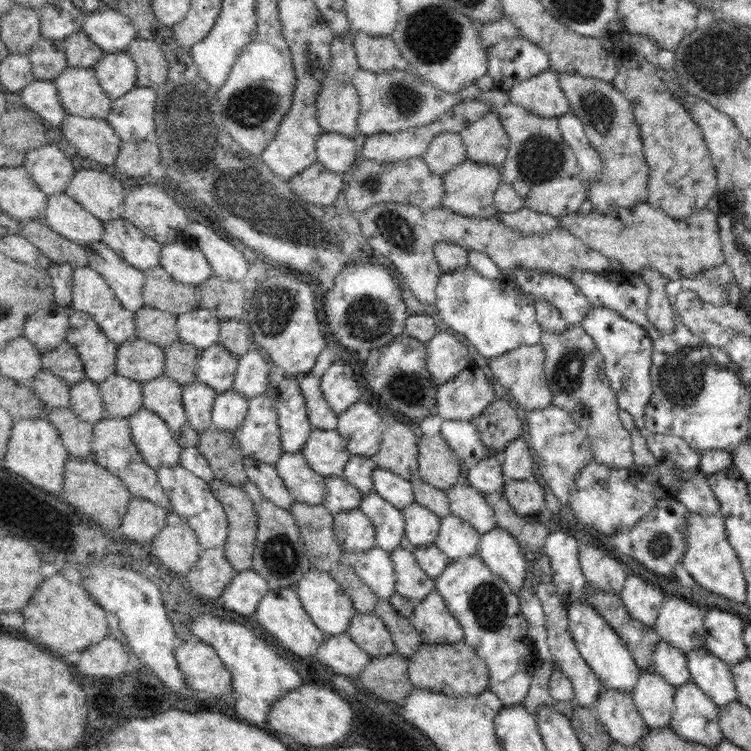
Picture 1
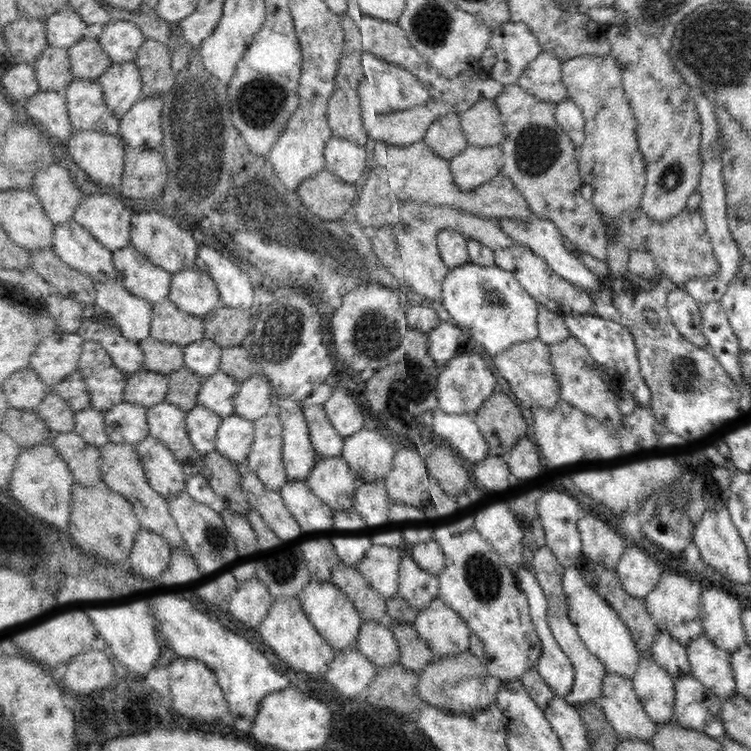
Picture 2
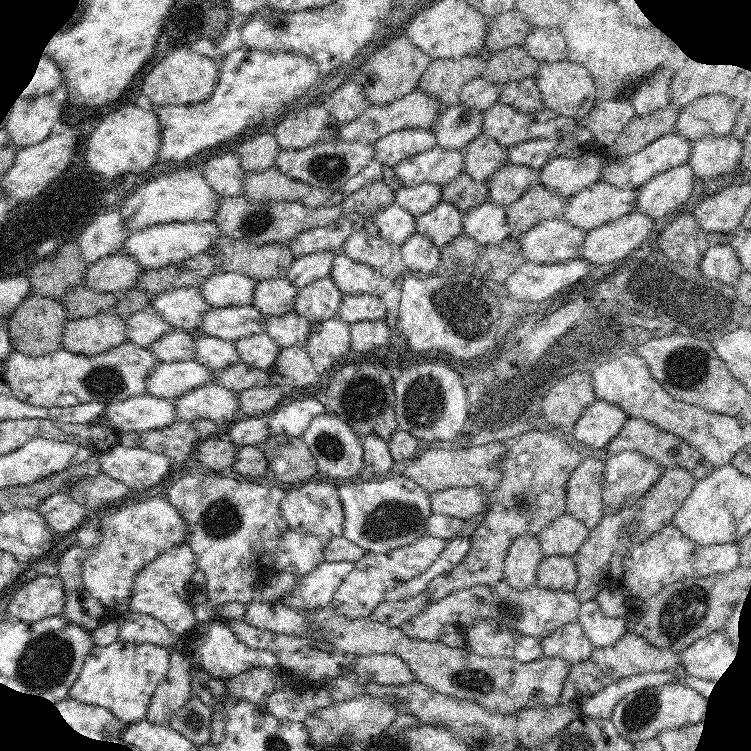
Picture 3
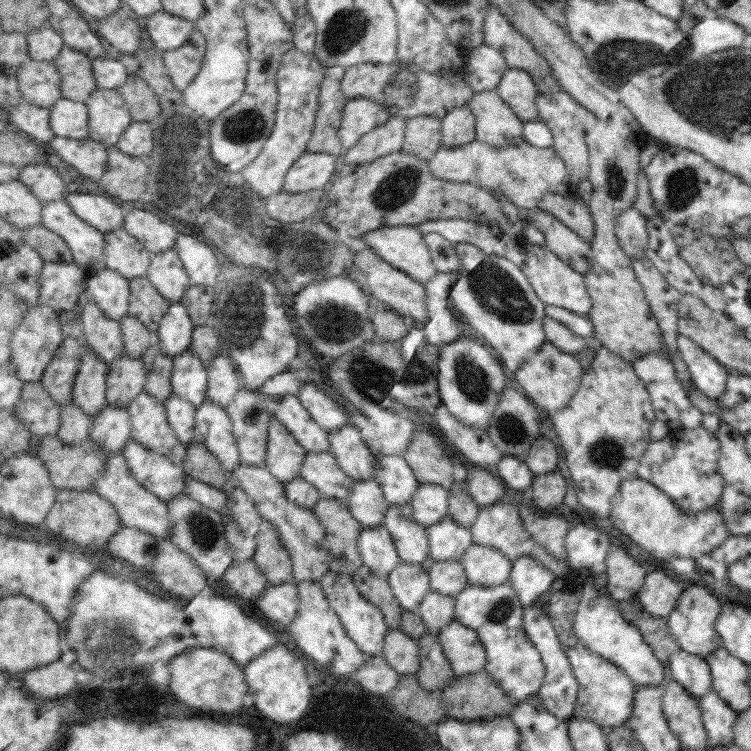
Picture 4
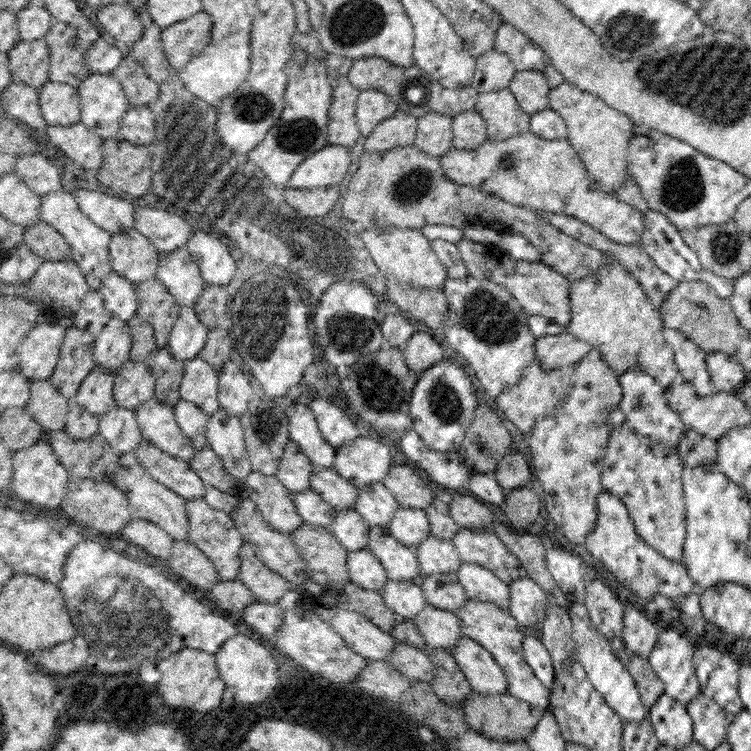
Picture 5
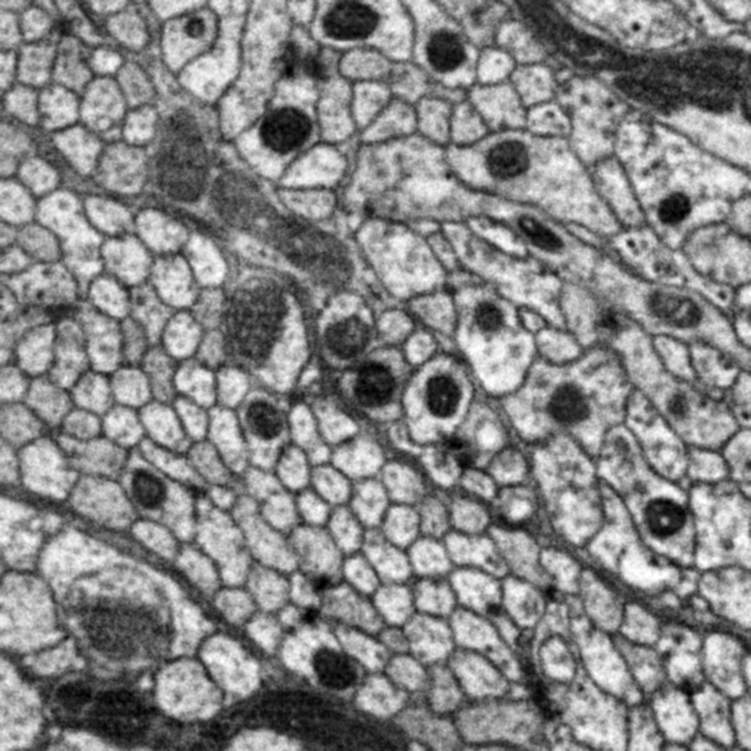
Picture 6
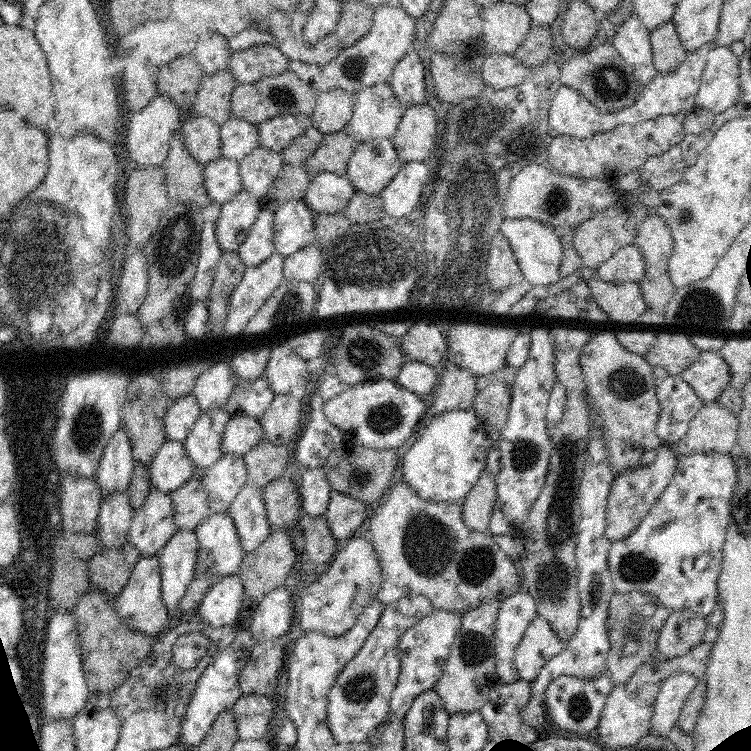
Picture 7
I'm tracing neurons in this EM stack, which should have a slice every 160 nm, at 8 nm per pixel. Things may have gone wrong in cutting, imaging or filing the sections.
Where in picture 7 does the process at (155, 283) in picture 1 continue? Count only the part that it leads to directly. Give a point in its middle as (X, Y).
(334, 156)

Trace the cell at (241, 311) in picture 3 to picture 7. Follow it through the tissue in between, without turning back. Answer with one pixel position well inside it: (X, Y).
(203, 445)

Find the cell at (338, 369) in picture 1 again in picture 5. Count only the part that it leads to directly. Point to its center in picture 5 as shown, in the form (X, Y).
(338, 429)

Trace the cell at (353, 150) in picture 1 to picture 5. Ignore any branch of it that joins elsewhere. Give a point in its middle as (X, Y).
(328, 168)

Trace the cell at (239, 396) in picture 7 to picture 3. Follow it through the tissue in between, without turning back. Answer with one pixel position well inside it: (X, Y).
(291, 330)

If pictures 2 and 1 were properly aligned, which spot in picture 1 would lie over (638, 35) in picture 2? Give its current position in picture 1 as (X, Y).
(634, 59)

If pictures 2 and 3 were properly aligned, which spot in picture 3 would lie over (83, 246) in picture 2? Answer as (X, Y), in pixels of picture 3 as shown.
(660, 164)

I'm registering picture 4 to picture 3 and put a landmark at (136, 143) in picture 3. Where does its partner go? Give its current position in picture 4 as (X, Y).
(288, 686)

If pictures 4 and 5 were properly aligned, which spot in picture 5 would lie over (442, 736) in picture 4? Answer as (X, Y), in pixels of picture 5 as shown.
(452, 736)

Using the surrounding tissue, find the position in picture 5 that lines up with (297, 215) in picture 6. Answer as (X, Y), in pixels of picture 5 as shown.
(299, 215)

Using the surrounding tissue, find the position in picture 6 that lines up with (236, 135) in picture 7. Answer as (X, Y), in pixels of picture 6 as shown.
(90, 399)

